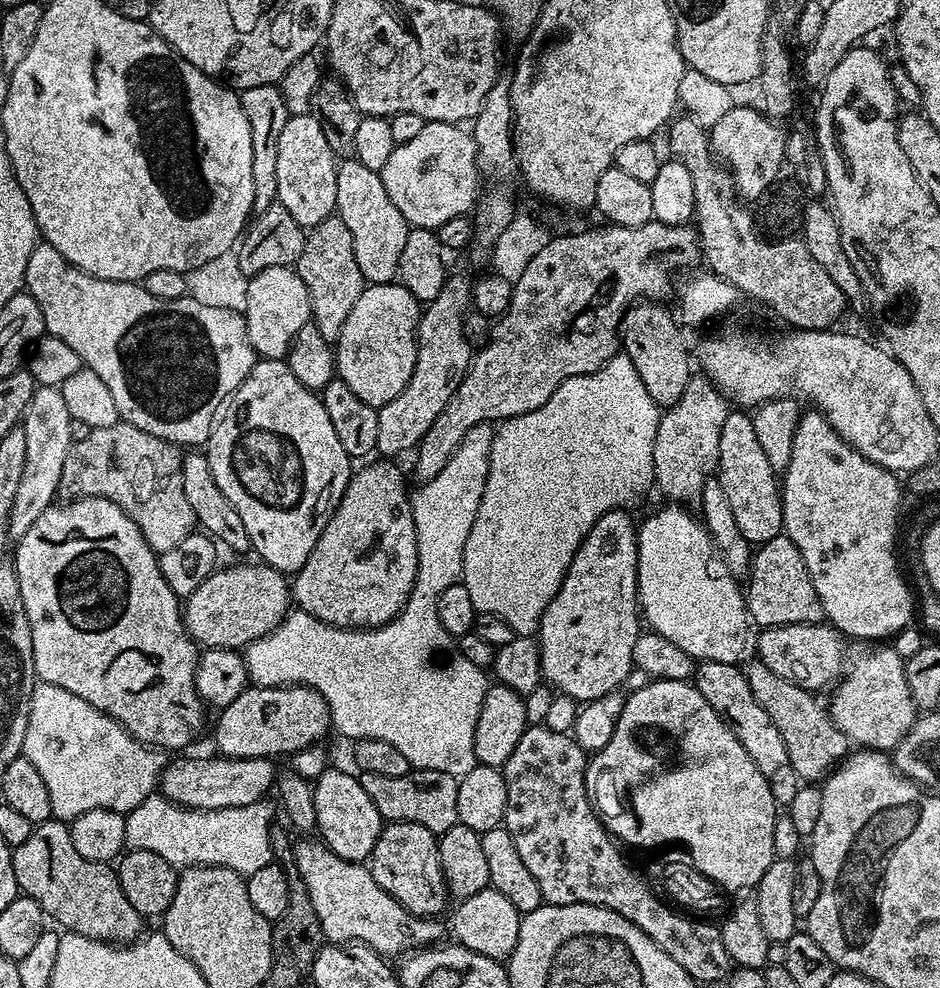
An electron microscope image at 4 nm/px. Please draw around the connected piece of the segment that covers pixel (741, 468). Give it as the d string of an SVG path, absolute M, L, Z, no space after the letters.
M729 411L726 422L722 425L718 479L722 490L726 490L726 499L730 502L730 511L734 514L734 522L738 522L738 530L742 530L742 538L746 538L753 546L759 546L770 542L770 538L781 535L784 526L782 488L778 483L778 474L770 466L770 461L758 443L758 437L754 435L754 422L747 411Z

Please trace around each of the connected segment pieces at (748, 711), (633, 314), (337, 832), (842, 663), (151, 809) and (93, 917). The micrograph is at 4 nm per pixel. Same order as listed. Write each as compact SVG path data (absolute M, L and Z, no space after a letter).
M703 661L695 669L694 683L702 698L714 706L714 710L722 717L728 725L732 727L732 733L746 746L746 754L754 758L754 766L762 770L762 774L769 778L775 777L775 772L785 771L788 763L786 754L786 742L782 742L782 734L778 734L778 726L770 722L770 714L758 706L754 694L750 694L748 679L745 678L743 671L739 667L735 668L735 663Z
M637 302L625 312L622 321L622 352L630 358L630 362L634 362L634 370L638 370L642 386L646 386L646 394L650 394L650 398L654 398L661 409L667 410L675 406L678 398L682 398L682 390L686 390L694 369L688 361L688 344L680 333L681 325L673 309L671 312L664 307L668 306L660 302Z
M329 766L321 776L316 777L312 789L316 832L322 843L343 860L367 861L386 821L378 814L378 806L370 802L366 790L362 790L359 775L351 776L336 766Z
M787 624L763 629L759 634L761 636L756 640L759 663L770 666L770 670L774 670L774 674L781 678L786 678L813 694L819 693L819 688L827 689L833 682L841 679L846 667L846 640L831 624Z
M153 794L124 816L124 847L150 850L150 854L159 854L180 870L195 864L213 864L226 866L246 878L254 874L254 870L262 870L262 866L273 863L274 853L268 833L271 816L272 808L268 802L245 808L194 810L167 800L163 794Z
M53 818L35 825L30 838L26 838L26 842L22 842L22 846L12 850L12 861L14 862L14 878L18 878L21 893L34 902L38 902L45 917L49 921L57 920L61 924L61 926L59 925L61 929L77 932L79 936L88 936L92 940L102 940L117 946L127 945L145 931L145 917L140 916L138 910L134 910L134 906L130 906L126 894L122 894L120 879L117 878L115 871L107 863L82 858L82 854L78 854L78 850L74 850L72 829L65 821Z

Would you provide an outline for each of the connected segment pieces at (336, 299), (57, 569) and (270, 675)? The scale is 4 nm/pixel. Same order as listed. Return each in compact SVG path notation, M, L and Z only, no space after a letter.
M333 214L318 222L318 226L307 229L302 254L297 258L294 270L298 278L306 282L306 290L310 294L311 323L318 326L328 344L335 345L354 302L358 302L366 287L362 270L358 270L358 258L354 258L354 242L350 238L350 230L346 230L346 222Z
M87 496L85 500L70 500L49 506L36 519L34 526L30 526L26 534L18 537L17 544L20 545L17 546L16 552L14 551L14 567L22 594L22 606L26 610L26 618L30 622L32 631L32 649L37 677L43 683L62 686L62 690L70 690L70 694L78 694L82 702L90 702L90 706L102 710L102 714L119 722L141 744L157 750L186 747L204 728L206 705L194 686L198 645L184 629L181 597L176 596L174 590L170 590L166 578L160 572L158 553L146 542L142 530L138 530L134 521L114 502L106 498Z
M491 423L474 426L456 447L446 466L442 466L434 478L423 481L417 492L415 489L411 493L418 544L418 574L414 578L414 590L410 590L410 598L399 614L381 628L357 630L335 628L305 612L289 611L288 617L273 632L243 649L248 678L255 687L283 688L303 684L320 692L328 703L335 731L349 736L352 742L362 738L382 738L382 742L390 742L390 746L396 747L413 769L438 770L459 778L476 768L475 727L490 680L484 677L487 676L485 669L466 659L459 643L448 633L446 626L438 622L438 598L446 586L461 583L464 575L466 538L470 538L470 526L474 526L482 502L493 435Z

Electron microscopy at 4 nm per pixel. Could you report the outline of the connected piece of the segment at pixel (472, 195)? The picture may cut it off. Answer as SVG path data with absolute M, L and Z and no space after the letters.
M429 120L422 134L402 140L379 172L390 202L413 228L440 228L450 218L468 216L482 195L482 177L476 161L476 143L471 131L460 124Z

